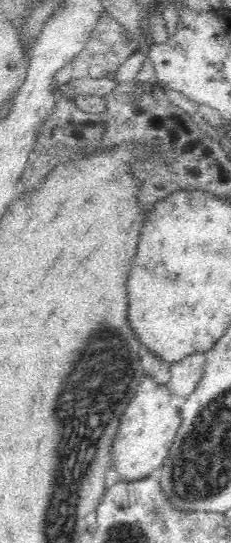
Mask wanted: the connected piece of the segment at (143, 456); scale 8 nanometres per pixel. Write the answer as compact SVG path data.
M149 375L137 387L137 393L121 419L113 447L111 470L116 470L121 480L132 482L149 477L155 470L161 469L168 459L171 444L182 423L180 409L171 405L172 399L173 395L168 386L156 382Z

